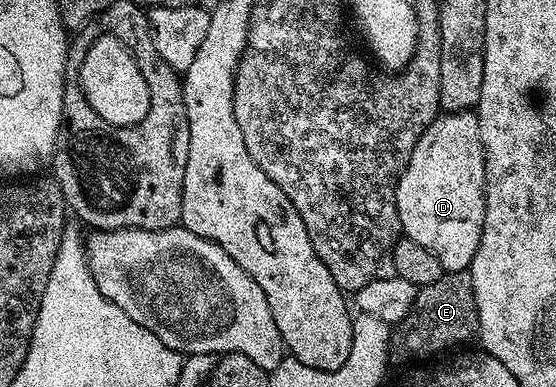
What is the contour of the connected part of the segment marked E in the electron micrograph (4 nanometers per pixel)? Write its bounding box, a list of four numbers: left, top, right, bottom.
[392,272,478,361]

